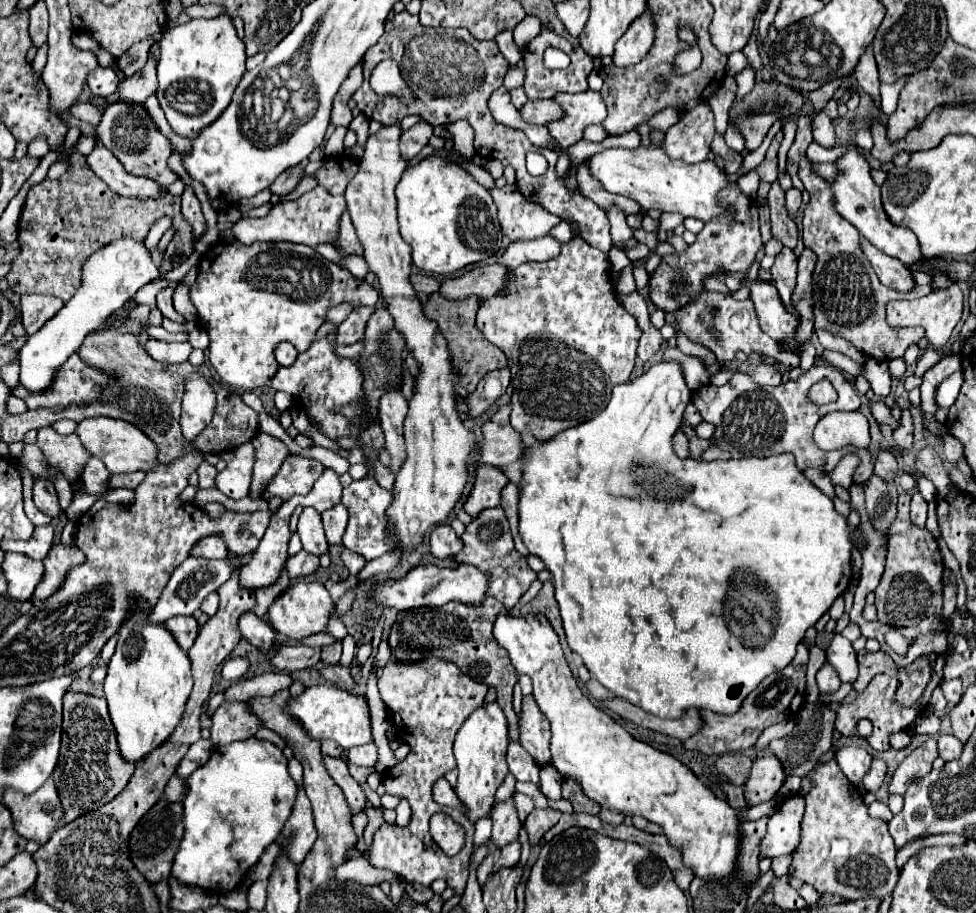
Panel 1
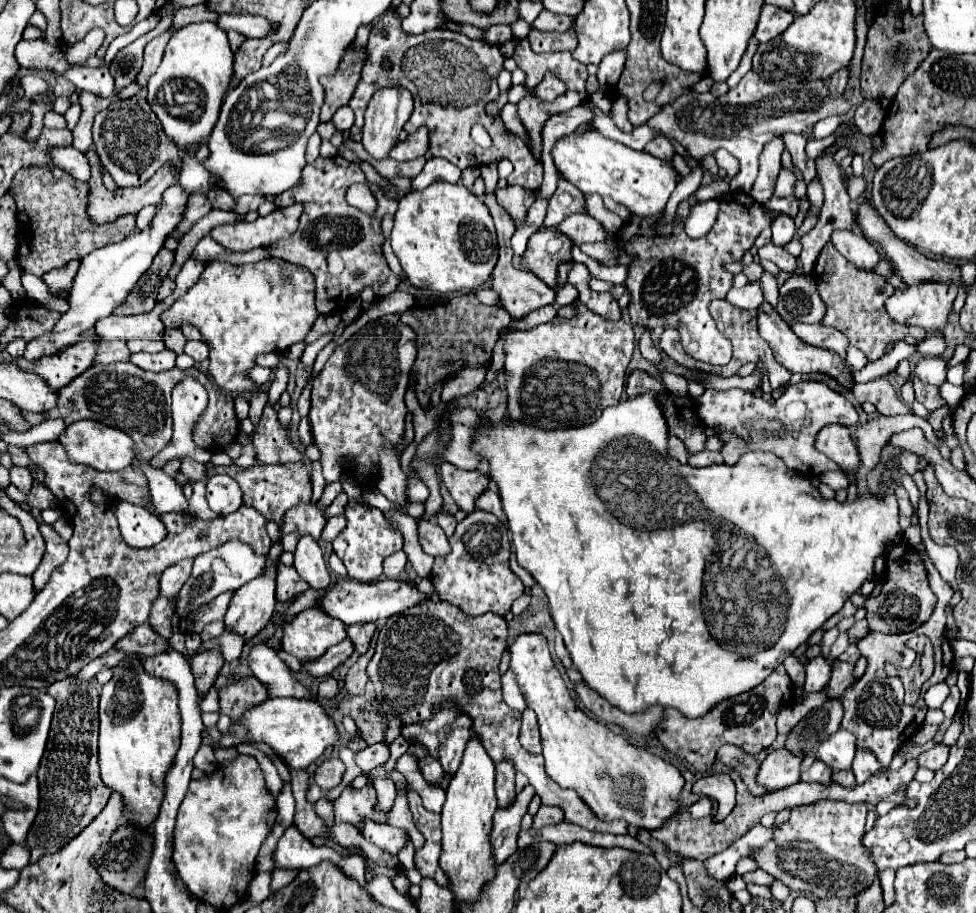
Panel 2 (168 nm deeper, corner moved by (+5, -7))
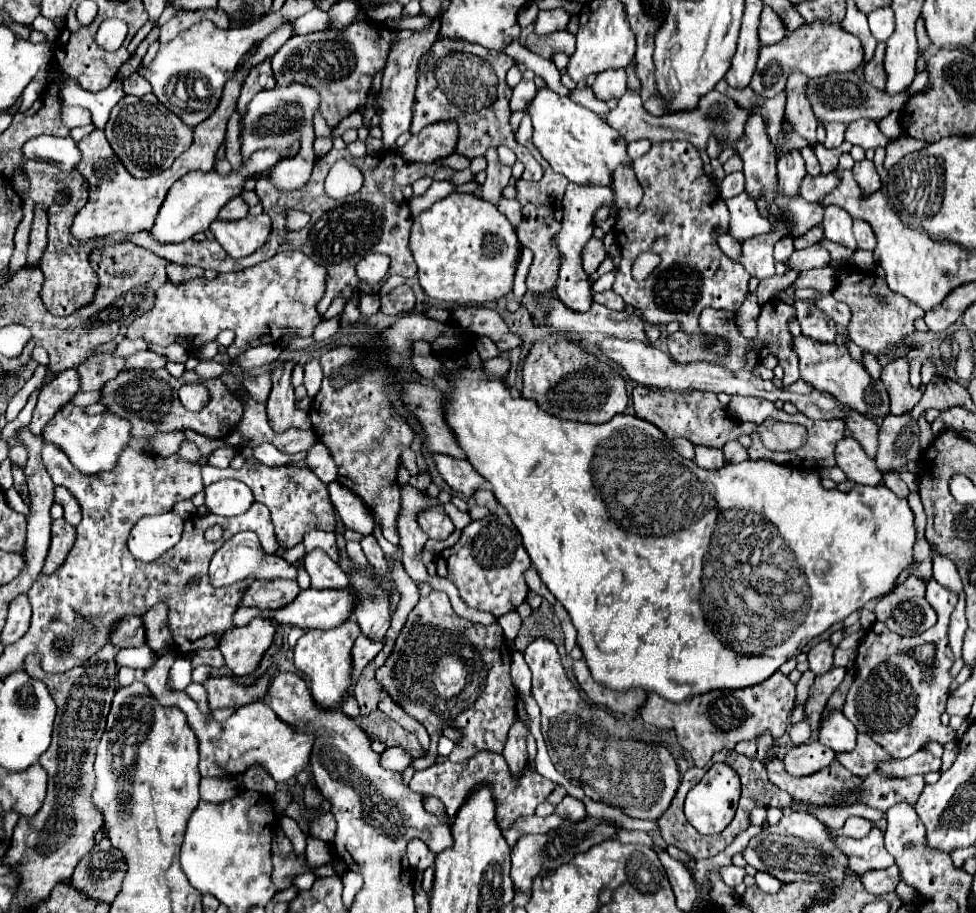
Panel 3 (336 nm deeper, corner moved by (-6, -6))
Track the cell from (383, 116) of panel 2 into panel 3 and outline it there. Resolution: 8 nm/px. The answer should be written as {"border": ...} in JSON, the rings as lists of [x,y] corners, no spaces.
{"border":[[[434,19],[434,25],[426,31],[416,31],[410,39],[402,39],[398,47],[394,47],[388,55],[388,63],[384,69],[384,79],[382,79],[382,93],[378,99],[380,105],[380,129],[382,129],[382,143],[386,151],[396,149],[396,139],[410,131],[412,125],[412,113],[414,113],[414,103],[416,103],[416,69],[420,57],[432,47],[434,39],[438,37],[440,31],[440,19]]]}

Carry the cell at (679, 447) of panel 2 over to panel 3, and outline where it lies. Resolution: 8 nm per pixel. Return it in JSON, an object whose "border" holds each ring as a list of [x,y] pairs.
{"border":[[[674,439],[672,445],[684,459],[694,459],[694,445],[688,439]]]}

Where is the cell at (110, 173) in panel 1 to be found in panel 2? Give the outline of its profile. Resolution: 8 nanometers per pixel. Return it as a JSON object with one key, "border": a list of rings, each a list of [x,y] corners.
{"border":[[[73,146],[49,148],[49,158],[51,158],[51,164],[63,168],[65,172],[69,172],[73,178],[77,178],[81,182],[87,182],[89,176],[91,176],[89,162],[87,162],[85,154],[75,150]]]}

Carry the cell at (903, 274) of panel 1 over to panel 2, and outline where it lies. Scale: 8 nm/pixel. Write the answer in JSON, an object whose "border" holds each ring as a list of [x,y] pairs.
{"border":[[[835,230],[831,234],[831,244],[857,268],[873,270],[875,264],[881,260],[877,248],[861,234],[847,232],[847,230]]]}

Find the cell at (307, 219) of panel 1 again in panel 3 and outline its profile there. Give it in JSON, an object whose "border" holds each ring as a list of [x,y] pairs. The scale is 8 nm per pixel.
{"border":[[[266,213],[258,217],[248,215],[238,221],[216,219],[210,225],[210,231],[214,233],[216,241],[228,251],[228,255],[236,259],[236,257],[246,257],[258,251],[266,243],[272,231],[272,221]]]}

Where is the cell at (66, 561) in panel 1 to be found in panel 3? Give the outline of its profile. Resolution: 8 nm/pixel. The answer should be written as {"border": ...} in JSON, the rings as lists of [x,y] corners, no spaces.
{"border":[[[64,519],[52,521],[52,543],[42,573],[52,575],[62,565],[66,555],[72,551],[74,543],[76,543],[76,529],[68,525]]]}

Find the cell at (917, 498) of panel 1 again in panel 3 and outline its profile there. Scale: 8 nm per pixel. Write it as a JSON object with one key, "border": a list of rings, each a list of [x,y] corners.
{"border":[[[886,473],[884,475],[884,485],[888,489],[892,489],[898,497],[908,497],[910,495],[910,489],[906,487],[906,483],[898,477],[898,473]]]}

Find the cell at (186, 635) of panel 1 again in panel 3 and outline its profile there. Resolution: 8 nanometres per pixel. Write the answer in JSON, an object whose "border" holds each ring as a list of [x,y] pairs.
{"border":[[[126,617],[118,623],[110,635],[110,643],[116,647],[142,647],[146,645],[146,629],[142,617]]]}

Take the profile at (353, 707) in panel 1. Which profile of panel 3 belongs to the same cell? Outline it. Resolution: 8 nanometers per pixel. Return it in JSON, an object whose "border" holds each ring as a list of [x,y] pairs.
{"border":[[[166,653],[158,659],[158,663],[150,669],[133,669],[129,667],[120,667],[118,671],[118,684],[120,687],[130,685],[134,681],[142,681],[150,687],[150,691],[154,691],[154,697],[162,703],[162,705],[176,705],[180,707],[186,717],[188,723],[192,727],[192,731],[198,737],[200,743],[200,775],[202,777],[222,777],[222,775],[234,775],[234,773],[244,773],[250,765],[258,763],[260,767],[264,767],[278,783],[280,781],[288,781],[292,777],[296,777],[304,765],[310,763],[310,755],[312,755],[312,747],[314,747],[314,735],[310,733],[302,733],[296,731],[294,727],[290,727],[288,723],[284,723],[264,701],[256,701],[250,703],[246,707],[240,707],[230,719],[218,723],[214,717],[202,715],[196,707],[196,703],[184,693],[184,691],[176,691],[168,687],[168,671],[174,663],[174,655]]]}

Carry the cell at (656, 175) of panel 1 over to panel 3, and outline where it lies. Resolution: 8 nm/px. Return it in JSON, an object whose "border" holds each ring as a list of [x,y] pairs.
{"border":[[[548,87],[538,89],[532,103],[526,107],[532,117],[534,135],[532,141],[552,165],[556,173],[562,173],[568,181],[578,185],[606,185],[612,187],[614,171],[618,165],[632,167],[628,157],[628,141],[614,131],[604,119],[586,107],[576,105],[568,97],[562,97]]]}

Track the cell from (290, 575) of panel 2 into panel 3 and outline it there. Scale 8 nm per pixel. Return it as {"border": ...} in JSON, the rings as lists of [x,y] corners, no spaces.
{"border":[[[274,579],[274,581],[254,581],[242,595],[240,607],[258,607],[260,611],[282,609],[292,603],[300,593],[296,581]]]}

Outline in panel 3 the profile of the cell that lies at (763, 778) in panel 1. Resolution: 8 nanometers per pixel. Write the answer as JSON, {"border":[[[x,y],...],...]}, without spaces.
{"border":[[[812,741],[812,743],[790,747],[782,761],[784,761],[784,769],[788,775],[806,777],[806,775],[812,775],[814,771],[828,767],[834,759],[836,759],[834,751],[830,751],[826,745],[818,741]]]}

